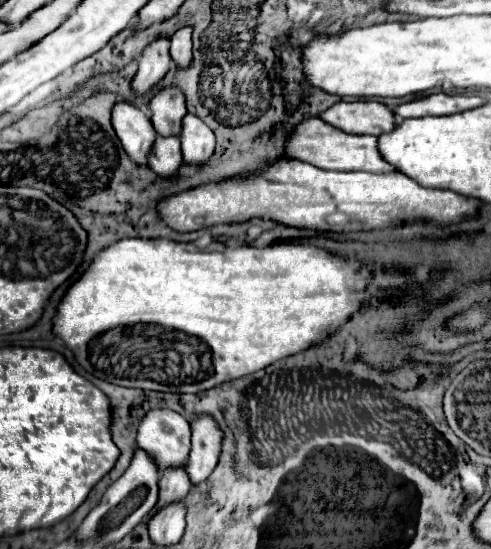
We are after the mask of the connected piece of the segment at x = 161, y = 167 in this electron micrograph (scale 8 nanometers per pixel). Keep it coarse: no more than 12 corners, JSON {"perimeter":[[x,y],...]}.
{"perimeter":[[158,136],[148,166],[176,176],[184,164],[180,140]]}

